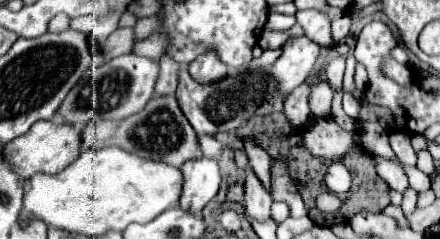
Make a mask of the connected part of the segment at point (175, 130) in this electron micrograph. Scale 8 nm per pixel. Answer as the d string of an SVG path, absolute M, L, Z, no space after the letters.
M162 95L148 101L148 105L142 109L142 113L130 115L124 123L118 121L96 121L94 127L88 125L84 129L84 151L86 149L102 149L118 145L126 149L128 153L140 155L144 159L162 161L174 167L180 167L182 163L202 155L198 135L194 133L192 125L186 121L184 113L178 107L178 101L174 95Z

